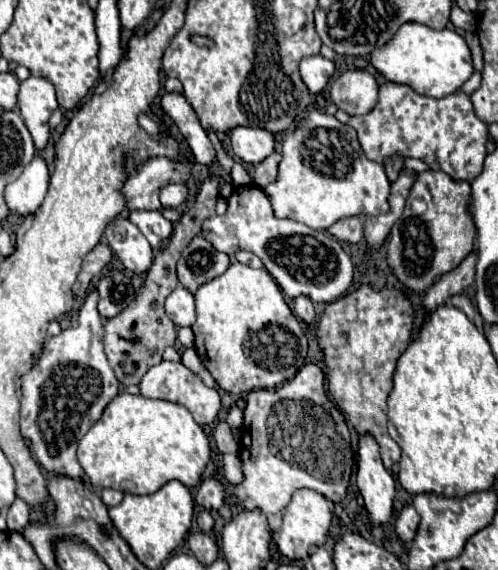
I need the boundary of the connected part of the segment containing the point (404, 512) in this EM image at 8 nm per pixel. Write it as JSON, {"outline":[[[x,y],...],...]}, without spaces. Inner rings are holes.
{"outline":[[[406,504],[406,506],[400,510],[400,514],[398,514],[396,522],[394,522],[394,528],[396,528],[398,536],[400,536],[406,544],[410,544],[410,542],[412,542],[412,536],[416,536],[418,522],[420,522],[418,512],[414,510],[412,504]]]}

